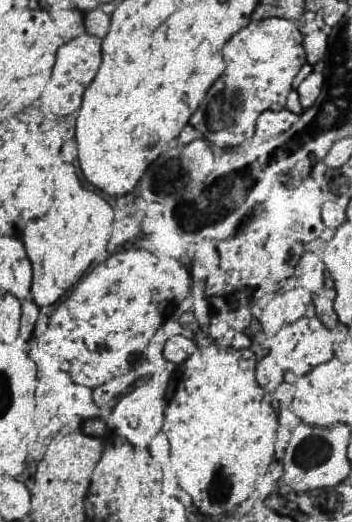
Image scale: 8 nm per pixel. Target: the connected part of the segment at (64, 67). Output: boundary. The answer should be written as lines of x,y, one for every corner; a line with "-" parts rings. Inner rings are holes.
80,34
78,38
74,38
72,42
66,42
64,46
60,46
58,54
56,54
56,64
52,70
52,78
48,82
48,86
44,88
44,94
40,98
40,106
42,110
50,110
52,114
56,114
62,120
72,122
80,110
80,102
82,102
82,94
86,90
86,86
94,80
100,62
102,62
102,52
100,52
100,38
92,36
92,34

